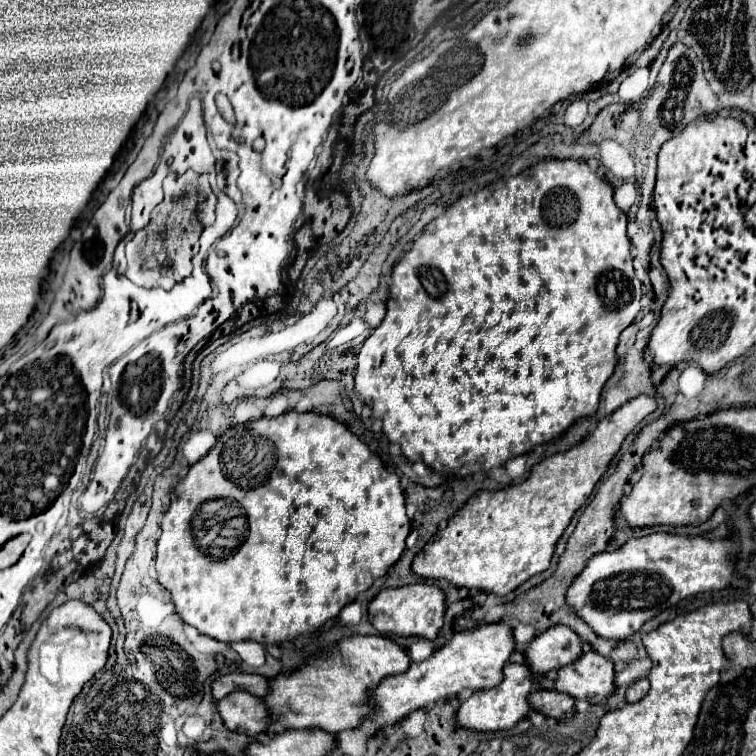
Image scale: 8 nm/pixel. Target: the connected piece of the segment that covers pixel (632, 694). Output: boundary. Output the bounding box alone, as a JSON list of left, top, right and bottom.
[626,679,650,703]

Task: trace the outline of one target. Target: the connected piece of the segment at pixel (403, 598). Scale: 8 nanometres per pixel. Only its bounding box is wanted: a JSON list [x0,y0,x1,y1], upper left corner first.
[368,585,444,641]

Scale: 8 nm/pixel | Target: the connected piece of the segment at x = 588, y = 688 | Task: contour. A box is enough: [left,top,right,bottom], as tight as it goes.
[554,651,614,703]

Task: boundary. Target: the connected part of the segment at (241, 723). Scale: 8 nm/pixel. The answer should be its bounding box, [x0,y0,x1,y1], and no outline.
[216,691,268,737]

